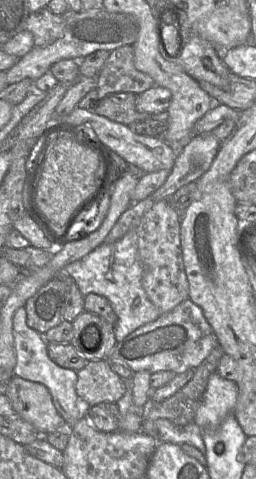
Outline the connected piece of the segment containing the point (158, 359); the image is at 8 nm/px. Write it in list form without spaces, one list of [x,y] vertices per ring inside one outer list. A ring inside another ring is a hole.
[[[186,299],[170,312],[161,314],[151,323],[145,324],[116,346],[106,359],[127,365],[134,373],[149,371],[172,371],[176,374],[196,369],[218,345],[216,334],[205,318],[202,309]]]

